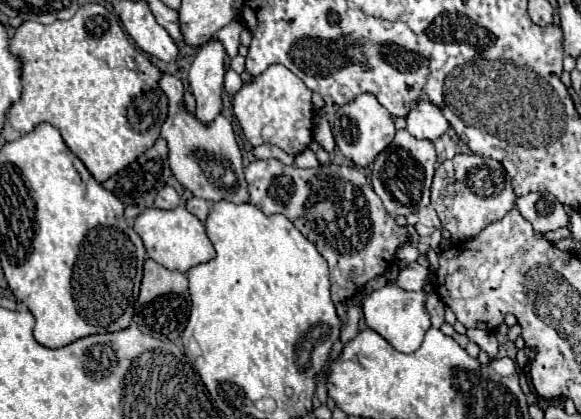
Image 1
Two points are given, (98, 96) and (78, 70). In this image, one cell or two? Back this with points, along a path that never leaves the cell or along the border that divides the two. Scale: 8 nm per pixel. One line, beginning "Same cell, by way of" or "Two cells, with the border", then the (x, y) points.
Same cell, by way of (85, 84)

